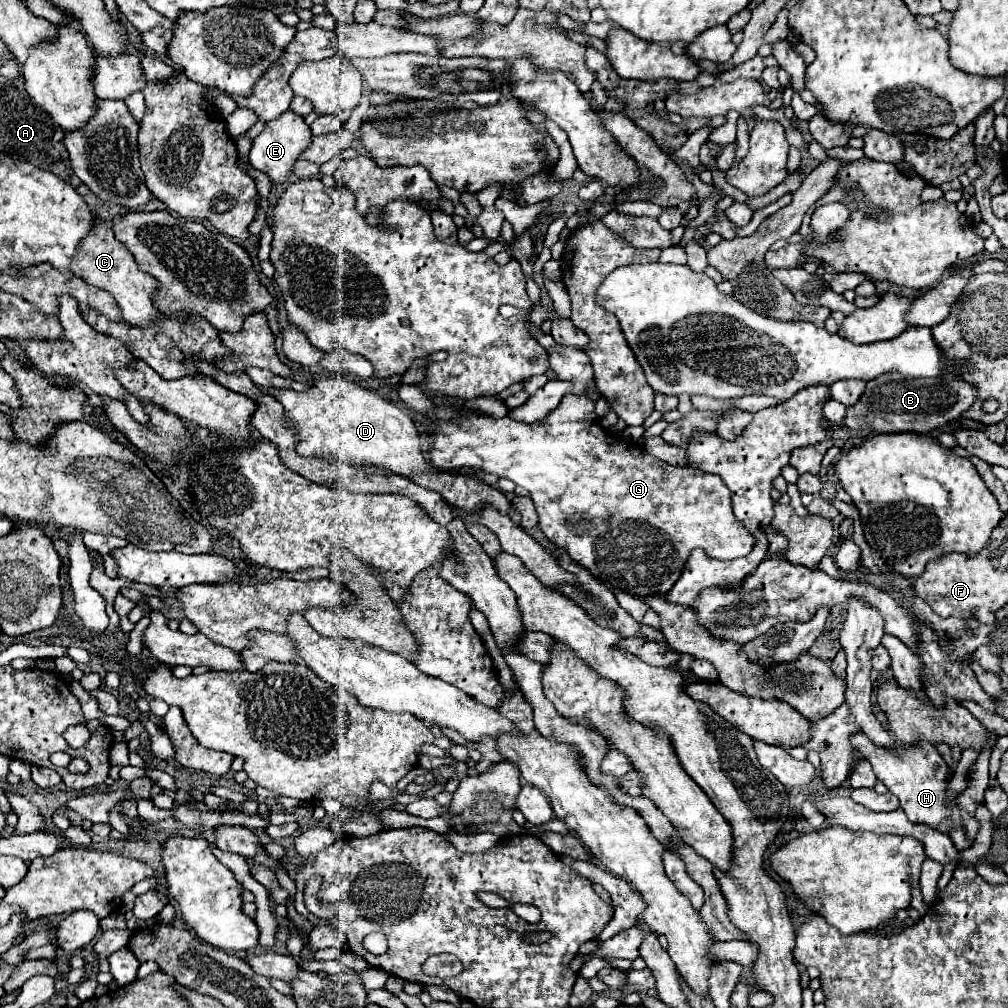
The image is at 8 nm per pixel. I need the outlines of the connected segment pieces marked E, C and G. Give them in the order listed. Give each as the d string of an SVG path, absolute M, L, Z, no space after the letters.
M285 112L279 118L267 122L265 130L253 138L251 142L251 150L249 150L249 164L255 170L265 172L273 184L287 184L293 176L293 166L299 160L301 152L305 152L309 148L309 142L313 142L313 132L311 128L305 124L305 120L301 116L297 116L295 112Z
M99 218L95 230L81 242L77 256L71 262L71 270L87 284L107 290L131 326L151 326L153 320L161 318L159 308L153 304L153 290L157 290L157 280L139 270L133 254L129 254L129 250L125 250L125 246L113 238L113 230L105 224L105 220Z
M555 346L551 348L549 352L549 362L551 362L551 370L555 372L555 376L559 380L569 380L573 384L573 390L561 400L561 404L543 420L543 422L537 422L537 424L525 424L525 422L515 422L511 418L491 418L491 416L485 416L485 414L479 414L475 410L463 410L459 404L455 406L445 406L443 402L437 404L437 410L431 410L427 414L427 418L435 420L435 442L431 446L431 462L433 466L437 466L439 470L459 470L459 468L477 468L477 470L483 470L483 472L489 472L489 474L495 474L499 478L507 478L511 482L515 482L517 486L525 488L535 504L535 510L539 514L539 528L543 530L543 534L561 550L567 550L567 554L571 556L571 560L579 562L583 568L587 568L597 580L601 580L609 590L617 592L627 592L627 594L633 594L633 596L639 596L639 598L647 598L647 596L659 596L659 594L667 594L671 590L671 586L679 580L679 576L683 574L683 568L691 556L691 550L695 548L701 548L705 550L707 556L711 558L717 558L717 560L735 560L735 558L741 558L741 556L747 556L751 552L751 548L755 546L755 538L743 528L743 524L733 516L731 512L731 494L727 490L727 486L723 484L723 480L715 474L709 474L709 472L703 472L703 470L697 470L693 466L671 466L663 460L657 460L655 456L651 456L645 448L637 446L637 444L629 444L627 440L623 440L621 436L615 436L615 434L609 434L605 432L599 424L593 422L593 400L589 400L585 396L585 386L589 386L589 380L593 380L593 368L591 368L591 362L589 362L589 356L583 352L583 350L577 350L577 348L567 348L567 346Z

